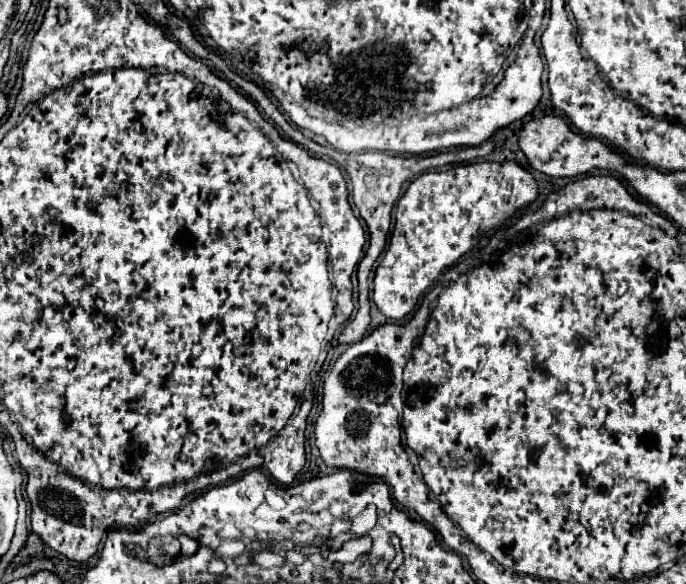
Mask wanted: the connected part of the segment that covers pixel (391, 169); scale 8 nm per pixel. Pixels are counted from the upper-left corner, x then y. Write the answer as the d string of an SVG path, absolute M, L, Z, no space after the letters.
M211 56L211 64L213 64L219 72L223 72L229 82L233 82L233 84L237 84L241 90L245 90L245 92L263 108L265 116L271 118L293 142L305 146L305 148L311 150L311 152L329 156L331 160L335 160L339 166L343 166L343 168L349 172L351 184L353 184L353 202L355 202L355 206L359 208L361 218L367 222L367 228L369 228L369 242L371 242L371 244L369 244L369 248L367 248L365 258L359 262L359 270L357 270L357 280L359 280L359 296L357 296L357 300L359 300L359 310L357 310L357 314L353 316L353 320L347 322L345 330L341 332L339 344L341 344L341 346L349 346L349 344L359 342L359 340L365 336L365 332L367 332L367 328L369 328L369 322L371 322L371 316L369 316L369 306L371 306L371 304L369 304L369 282L367 282L367 280L369 280L369 272L371 272L375 260L379 258L379 254L383 252L383 248L387 246L387 236L389 236L389 230L391 230L391 228L389 228L389 226L391 226L391 210L393 210L395 200L399 198L399 188L401 188L401 184L407 182L407 180L411 180L411 178L415 178L415 176L419 176L419 174L423 174L427 168L439 168L439 166L445 166L445 164L465 162L465 160L473 160L473 158L485 156L485 154L491 152L491 148L495 148L495 144L493 144L493 142L485 142L485 144L475 146L475 148L459 148L459 150L441 152L441 154L433 154L433 156L399 156L399 154L385 154L385 152L361 152L361 154L357 154L357 166L355 166L355 154L345 154L345 152L339 152L339 150L335 150L335 148L331 148L331 146L321 146L321 144L317 144L317 142L305 138L299 128L295 128L293 124L289 124L289 122L285 120L285 116L271 104L271 100L265 96L265 92L263 92L257 84L243 80L241 76L237 76L237 74L231 72L229 68L225 68L223 62L217 62L217 64L215 64L215 62L213 62L213 56Z

